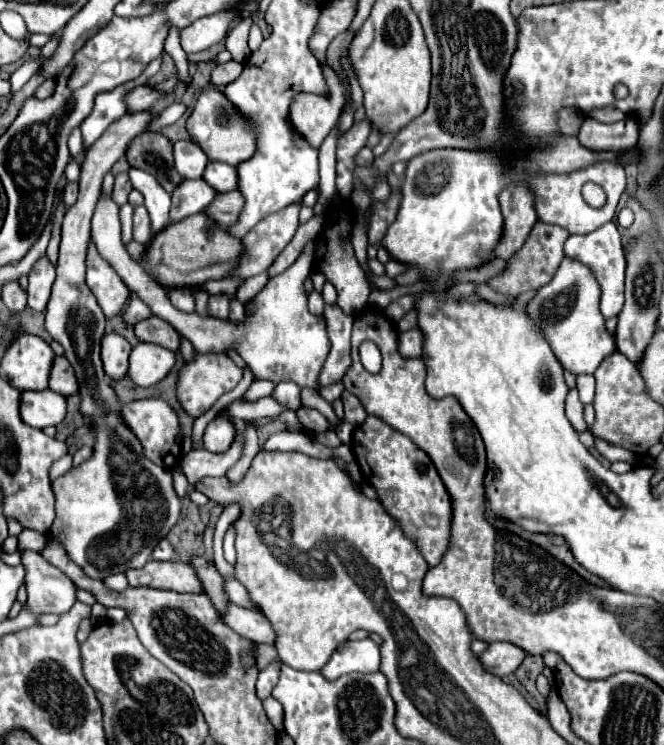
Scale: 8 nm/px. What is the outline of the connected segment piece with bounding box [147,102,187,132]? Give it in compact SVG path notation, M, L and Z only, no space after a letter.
M174 102L170 108L163 110L153 119L147 131L160 132L161 128L175 123L185 112L187 108L183 103Z

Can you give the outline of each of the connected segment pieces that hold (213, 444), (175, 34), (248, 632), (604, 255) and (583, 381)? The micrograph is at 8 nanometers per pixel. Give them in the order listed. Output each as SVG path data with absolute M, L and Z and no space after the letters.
M211 420L203 434L203 448L209 452L225 452L231 446L233 436L235 436L235 430L227 420Z
M169 28L169 34L167 34L163 46L165 46L165 52L175 60L179 78L183 78L183 82L189 84L191 82L191 78L189 78L189 62L187 54L179 46L179 30L177 28Z
M227 602L227 608L221 612L221 618L223 624L227 624L231 630L235 630L247 640L253 640L257 644L275 644L275 632L269 620L257 610L247 610L243 606Z
M615 222L603 224L599 230L583 236L569 236L565 242L565 256L577 262L583 262L595 274L595 280L601 288L599 308L605 318L613 318L623 308L623 272L625 272L625 258L621 252L621 236Z
M591 374L577 376L577 390L579 390L579 400L583 404L593 402L593 396L595 396L595 378Z

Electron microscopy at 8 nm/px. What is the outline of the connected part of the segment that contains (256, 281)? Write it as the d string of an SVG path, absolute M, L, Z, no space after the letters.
M267 271L257 276L248 278L239 287L236 297L242 304L252 299L259 291L261 291L267 284L269 278Z

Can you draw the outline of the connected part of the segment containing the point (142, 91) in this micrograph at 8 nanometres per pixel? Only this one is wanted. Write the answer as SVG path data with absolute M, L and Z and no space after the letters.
M137 86L135 90L129 90L123 96L123 100L127 102L127 112L139 112L139 110L153 108L159 96L161 96L161 92L155 92L149 86Z

